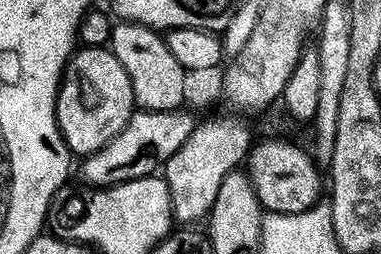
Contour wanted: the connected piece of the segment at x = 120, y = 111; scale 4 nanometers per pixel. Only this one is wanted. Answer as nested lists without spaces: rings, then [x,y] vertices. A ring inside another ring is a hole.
[[[85,46],[75,49],[70,55],[66,69],[62,72],[62,85],[58,88],[58,126],[66,141],[71,155],[85,156],[94,154],[108,140],[112,140],[128,124],[135,112],[134,89],[128,72],[124,72],[124,64],[116,60],[114,51],[106,46]]]

